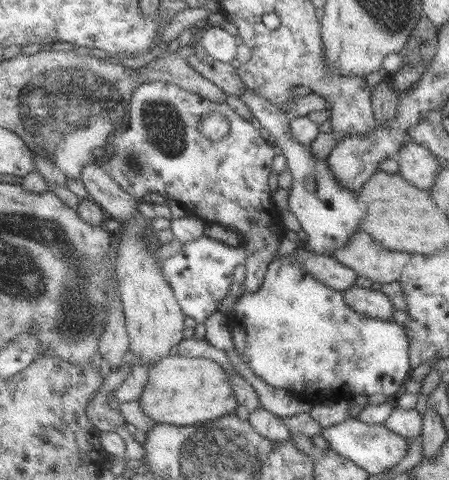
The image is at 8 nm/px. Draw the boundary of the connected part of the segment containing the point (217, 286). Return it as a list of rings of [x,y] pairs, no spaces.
[[[205,235],[182,243],[179,253],[161,263],[162,275],[173,289],[182,313],[196,323],[203,323],[210,314],[217,311],[233,281],[233,269],[245,263],[245,255],[246,248],[241,244],[233,248]]]

